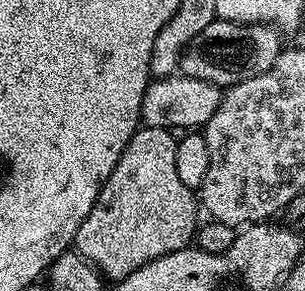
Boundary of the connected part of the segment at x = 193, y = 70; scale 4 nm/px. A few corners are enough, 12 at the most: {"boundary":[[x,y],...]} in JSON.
{"boundary":[[213,21],[188,42],[180,73],[228,88],[267,72],[282,31]]}

